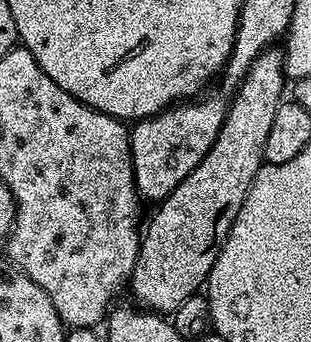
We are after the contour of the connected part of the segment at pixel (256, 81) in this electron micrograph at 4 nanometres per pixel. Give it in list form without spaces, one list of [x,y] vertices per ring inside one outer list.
[[[272,46],[255,59],[253,66],[245,74],[239,87],[234,89],[227,105],[227,117],[205,158],[181,181],[178,186],[158,201],[151,221],[146,221],[145,231],[139,242],[139,253],[135,269],[131,271],[129,289],[135,295],[134,303],[144,309],[160,314],[173,314],[190,296],[196,295],[206,285],[207,276],[215,264],[219,253],[221,234],[233,226],[245,198],[255,181],[255,175],[265,161],[265,142],[269,139],[269,130],[273,127],[273,118],[280,104],[285,100],[284,53]]]

